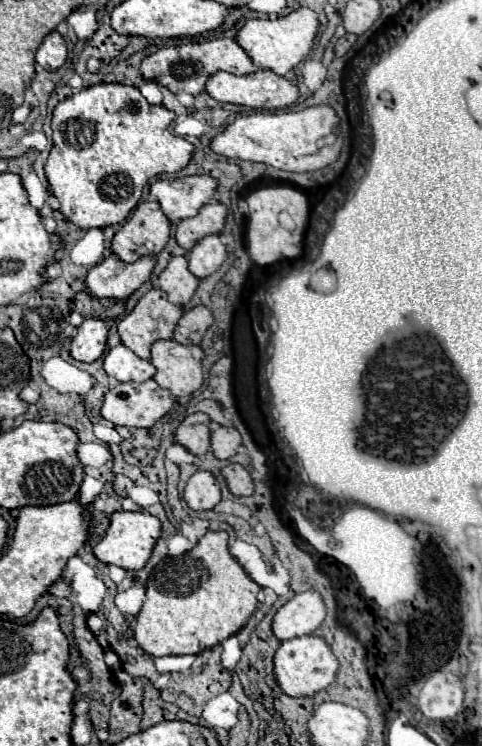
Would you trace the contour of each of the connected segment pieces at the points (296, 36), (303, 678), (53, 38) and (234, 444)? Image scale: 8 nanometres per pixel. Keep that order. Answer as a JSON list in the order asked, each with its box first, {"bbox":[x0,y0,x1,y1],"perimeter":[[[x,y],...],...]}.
[{"bbox":[235,6,319,76],"perimeter":[[[301,6],[289,12],[287,16],[279,16],[277,20],[269,20],[269,18],[247,20],[245,26],[237,32],[235,40],[237,44],[245,48],[245,52],[249,52],[249,56],[253,58],[259,70],[273,70],[275,74],[285,76],[291,68],[295,68],[311,52],[317,30],[319,30],[317,14]]]},{"bbox":[275,636,339,696],"perimeter":[[[299,636],[285,640],[275,654],[275,676],[281,690],[289,696],[313,696],[319,690],[325,690],[337,676],[339,662],[331,652],[331,646],[325,638],[319,636]]]},{"bbox":[37,32,67,70],"perimeter":[[[51,32],[41,48],[37,50],[37,64],[43,66],[45,70],[57,70],[65,64],[67,60],[67,48],[65,48],[65,40],[59,32]]]},{"bbox":[211,426,241,460],"perimeter":[[[219,426],[211,434],[211,450],[219,460],[233,458],[241,442],[241,434],[233,426]]]}]

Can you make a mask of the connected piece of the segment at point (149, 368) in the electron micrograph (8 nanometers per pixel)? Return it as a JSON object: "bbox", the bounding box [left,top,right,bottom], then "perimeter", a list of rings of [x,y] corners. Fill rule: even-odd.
{"bbox":[103,344,155,382],"perimeter":[[[119,344],[103,358],[105,372],[119,382],[145,382],[155,376],[155,366],[149,360],[139,358],[127,346]]]}

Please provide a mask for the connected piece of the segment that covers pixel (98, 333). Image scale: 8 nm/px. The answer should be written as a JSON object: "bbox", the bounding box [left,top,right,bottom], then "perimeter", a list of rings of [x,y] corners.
{"bbox":[71,318,107,362],"perimeter":[[[85,318],[71,342],[71,356],[81,362],[95,362],[107,346],[107,324],[101,318]]]}

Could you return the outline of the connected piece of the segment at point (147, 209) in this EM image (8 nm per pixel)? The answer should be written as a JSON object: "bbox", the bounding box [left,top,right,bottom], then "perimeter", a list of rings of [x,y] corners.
{"bbox":[111,200,171,262],"perimeter":[[[155,200],[139,202],[133,216],[117,230],[111,250],[125,262],[159,254],[169,242],[171,222]]]}

